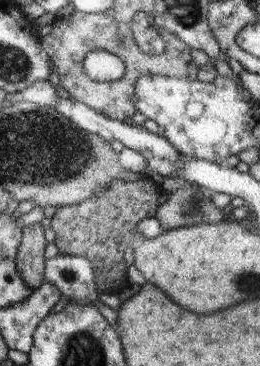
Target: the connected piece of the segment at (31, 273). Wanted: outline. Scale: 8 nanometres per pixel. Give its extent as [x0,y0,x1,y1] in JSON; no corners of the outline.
[17,223,45,290]

